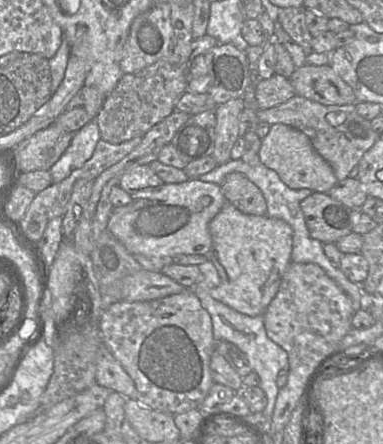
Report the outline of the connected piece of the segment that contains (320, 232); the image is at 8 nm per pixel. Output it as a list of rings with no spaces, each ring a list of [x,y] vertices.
[[[313,192],[300,203],[311,236],[323,244],[352,233],[360,209],[350,208],[328,193]]]

